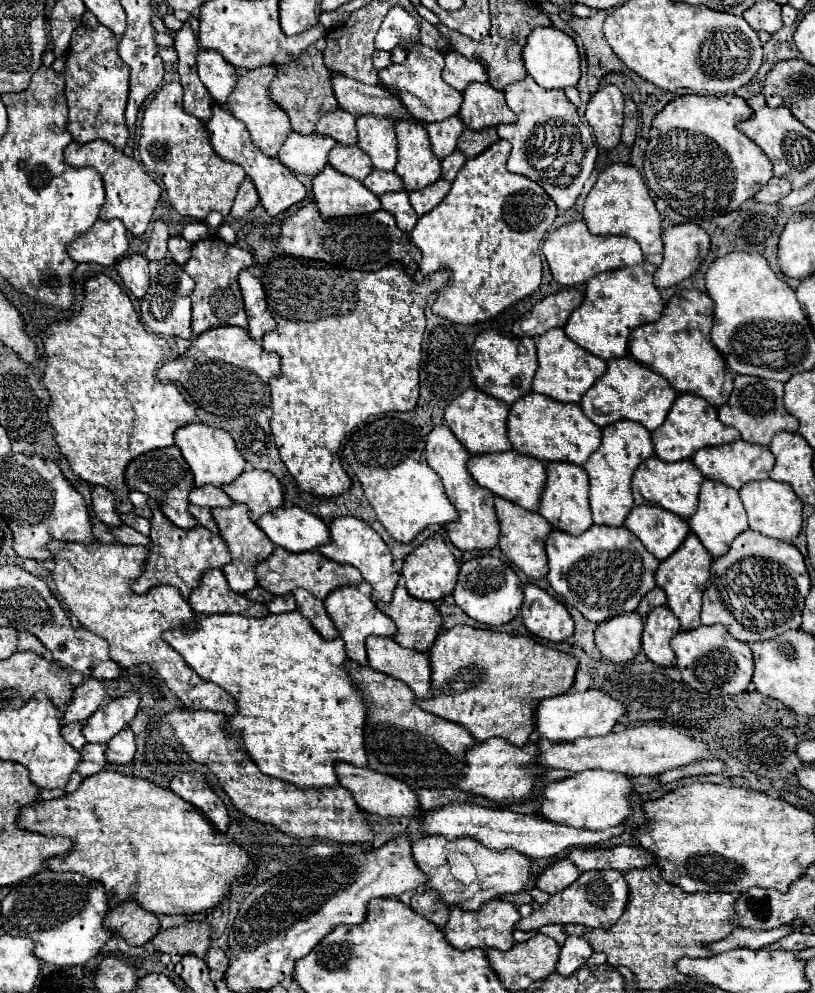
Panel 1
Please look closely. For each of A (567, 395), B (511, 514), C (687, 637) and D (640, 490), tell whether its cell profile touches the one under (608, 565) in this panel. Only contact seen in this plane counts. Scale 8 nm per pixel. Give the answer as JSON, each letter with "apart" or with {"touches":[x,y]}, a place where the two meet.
{"A":"apart","B":{"touches":[546,554]},"C":"apart","D":"apart"}

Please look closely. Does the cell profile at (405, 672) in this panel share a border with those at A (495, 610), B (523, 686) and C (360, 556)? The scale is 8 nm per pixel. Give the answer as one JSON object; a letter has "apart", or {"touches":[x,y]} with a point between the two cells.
{"A":"apart","B":{"touches":[429,681]},"C":"apart"}

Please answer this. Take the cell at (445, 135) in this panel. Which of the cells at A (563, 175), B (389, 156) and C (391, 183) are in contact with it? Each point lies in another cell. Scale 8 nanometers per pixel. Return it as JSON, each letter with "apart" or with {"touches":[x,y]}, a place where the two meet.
{"A":"apart","B":"apart","C":"apart"}

